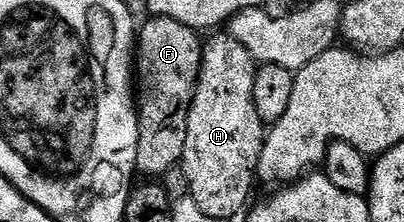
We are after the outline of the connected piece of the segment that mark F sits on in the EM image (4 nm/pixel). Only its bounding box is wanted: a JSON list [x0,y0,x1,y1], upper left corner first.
[134,16,203,178]

